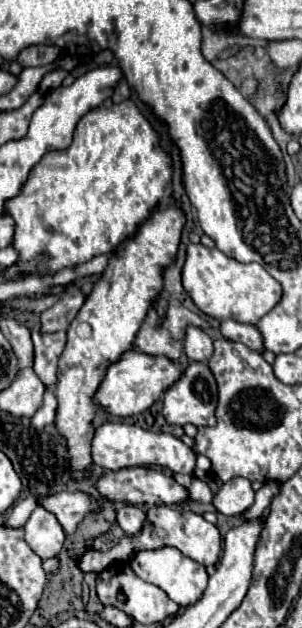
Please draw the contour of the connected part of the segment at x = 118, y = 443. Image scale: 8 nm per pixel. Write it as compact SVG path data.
M105 423L95 431L93 461L99 467L111 469L111 471L147 465L147 467L167 467L171 473L191 475L195 469L195 453L179 437L173 437L163 431L159 433L145 431L137 425L125 425L125 423Z

